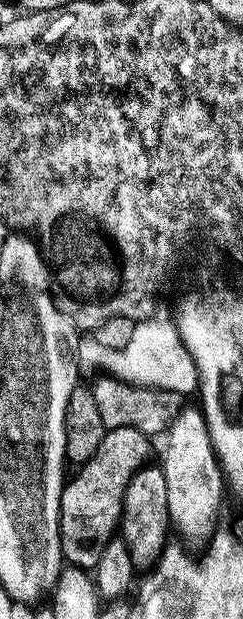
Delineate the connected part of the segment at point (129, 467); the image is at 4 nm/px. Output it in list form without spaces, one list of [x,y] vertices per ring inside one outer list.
[[[107,430],[97,452],[88,462],[74,471],[75,478],[66,479],[63,495],[59,501],[59,539],[63,557],[72,567],[94,568],[99,562],[101,552],[113,537],[111,529],[118,527],[123,513],[123,493],[129,480],[148,461],[151,454],[152,439],[138,430]]]

